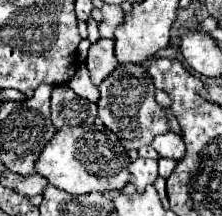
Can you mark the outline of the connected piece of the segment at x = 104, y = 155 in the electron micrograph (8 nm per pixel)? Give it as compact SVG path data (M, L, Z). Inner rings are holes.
M99 119L91 127L63 127L43 149L39 161L35 163L37 173L49 179L57 189L63 189L71 195L85 195L91 191L113 191L123 189L131 181L127 169L129 155L117 135L109 131Z

